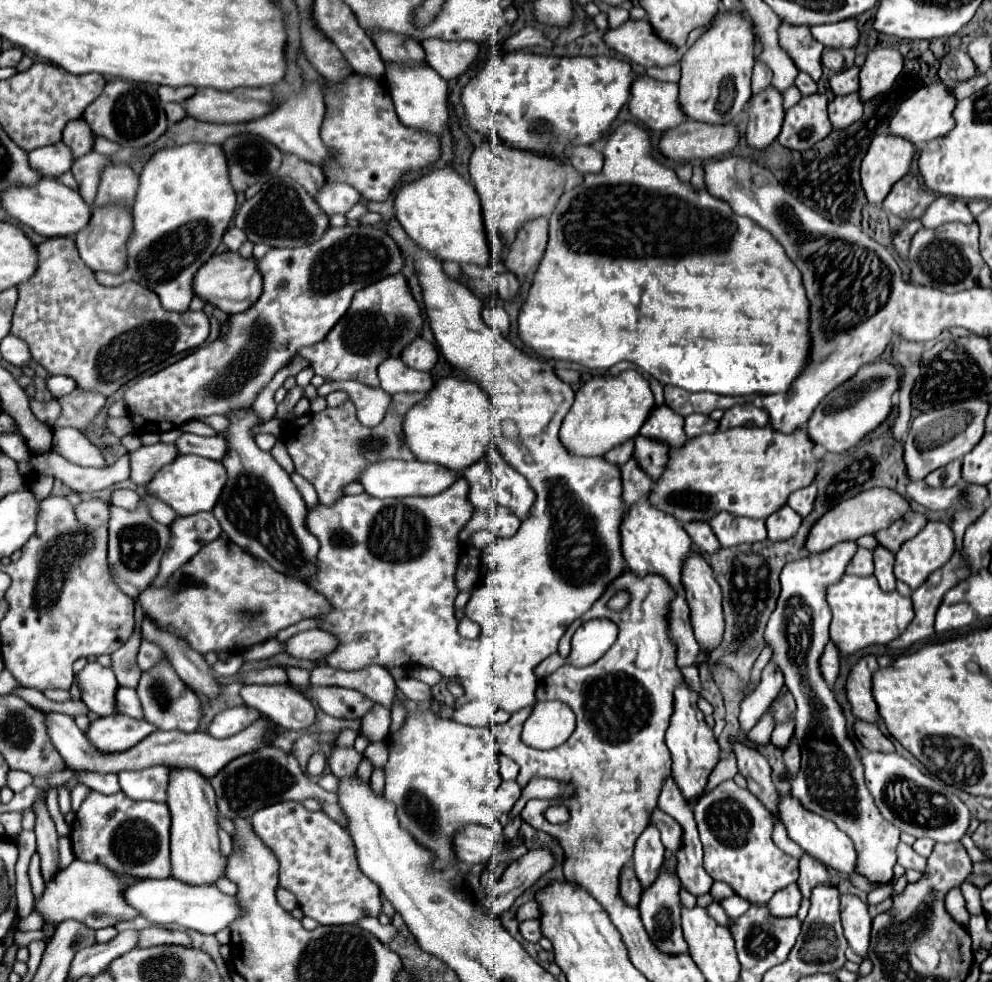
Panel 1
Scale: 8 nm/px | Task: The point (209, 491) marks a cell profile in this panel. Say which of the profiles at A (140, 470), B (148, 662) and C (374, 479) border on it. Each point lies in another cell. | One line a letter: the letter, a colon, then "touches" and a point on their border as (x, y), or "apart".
A: touches (162, 467)
B: apart
C: apart

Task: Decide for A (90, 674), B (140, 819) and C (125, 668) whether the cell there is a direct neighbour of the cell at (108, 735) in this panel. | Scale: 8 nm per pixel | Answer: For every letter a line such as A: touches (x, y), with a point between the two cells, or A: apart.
A: touches (106, 715)
B: apart
C: apart

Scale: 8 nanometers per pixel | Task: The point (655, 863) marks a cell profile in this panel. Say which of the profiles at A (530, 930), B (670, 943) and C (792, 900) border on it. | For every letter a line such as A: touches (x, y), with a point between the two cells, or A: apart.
A: apart
B: touches (654, 882)
C: apart

